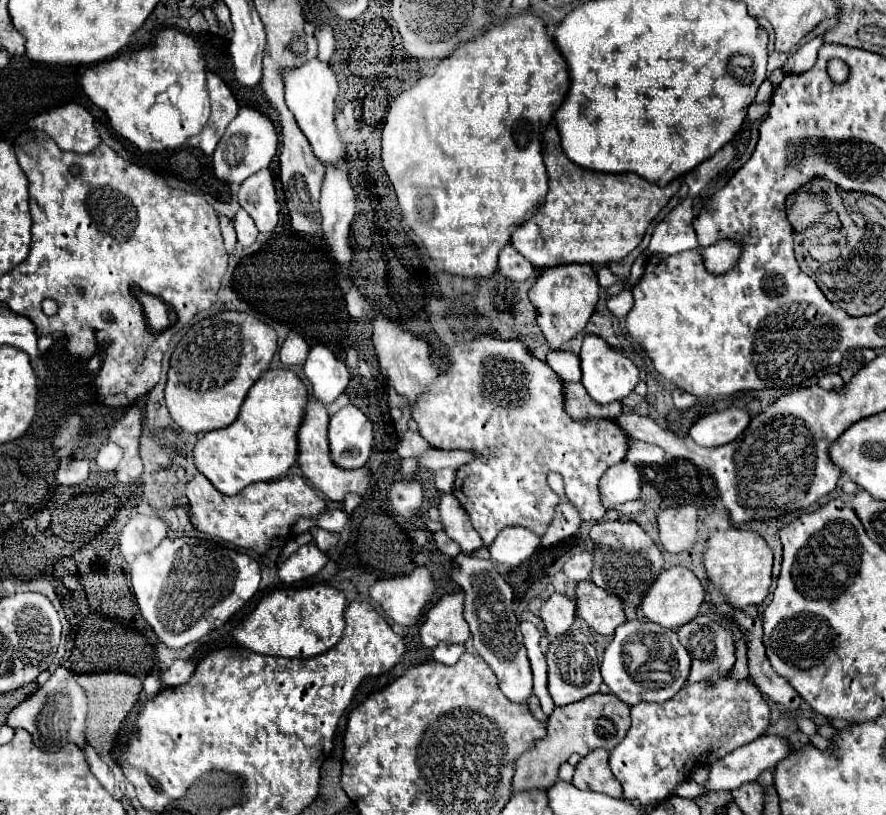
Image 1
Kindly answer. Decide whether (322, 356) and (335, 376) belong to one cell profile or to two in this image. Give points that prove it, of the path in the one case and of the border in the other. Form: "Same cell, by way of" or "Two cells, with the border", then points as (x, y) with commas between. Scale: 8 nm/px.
Same cell, by way of (328, 367)

